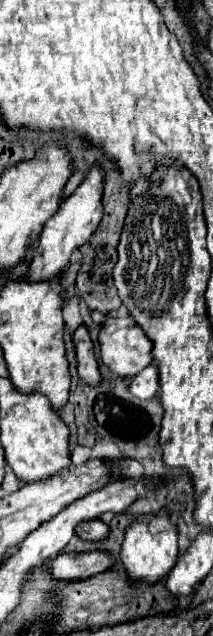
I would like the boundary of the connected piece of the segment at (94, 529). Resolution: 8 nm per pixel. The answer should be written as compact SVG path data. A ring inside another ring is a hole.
M99 518L97 520L87 520L87 522L81 522L77 528L75 528L75 534L81 536L83 540L103 540L107 534L109 534L109 526L103 524Z

